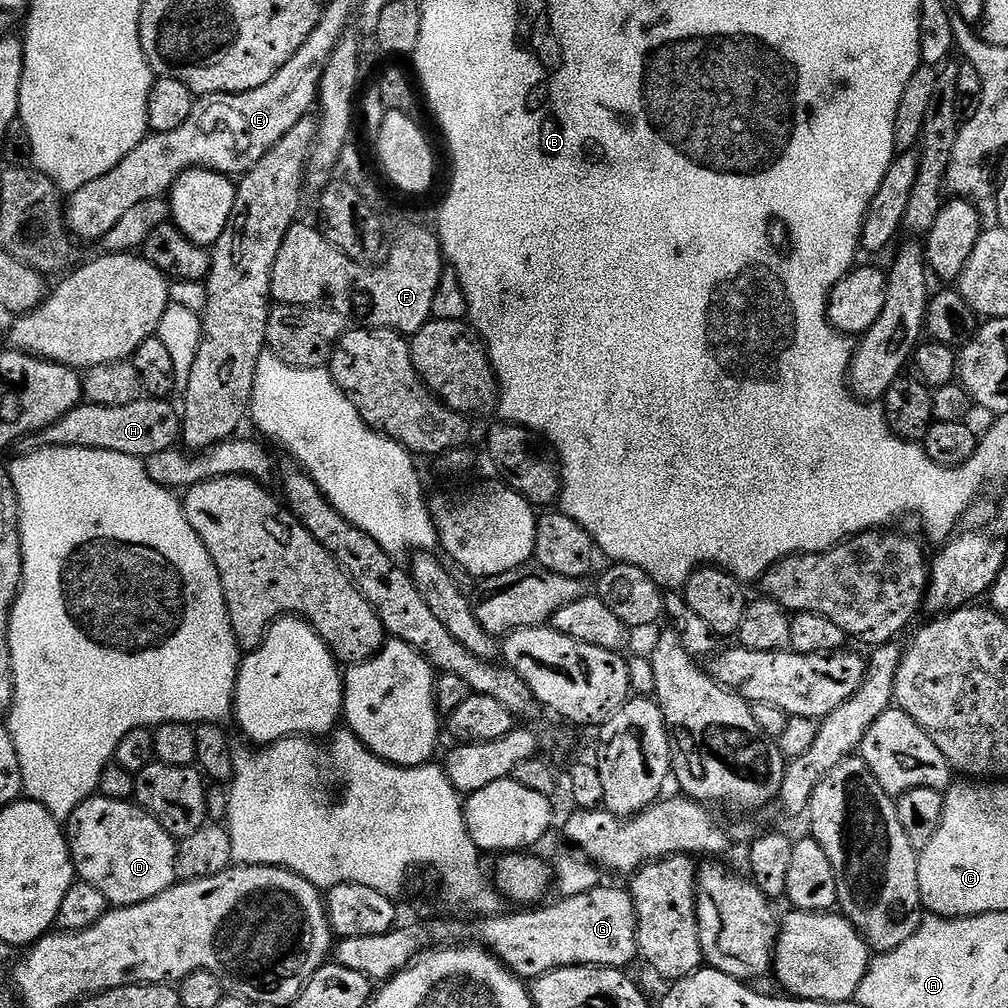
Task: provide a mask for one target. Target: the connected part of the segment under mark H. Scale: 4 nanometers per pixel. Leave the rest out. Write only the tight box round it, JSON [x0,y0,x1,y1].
[22,398,181,458]

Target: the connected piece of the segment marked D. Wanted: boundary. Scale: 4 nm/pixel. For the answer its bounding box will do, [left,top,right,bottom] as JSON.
[70,794,178,908]

